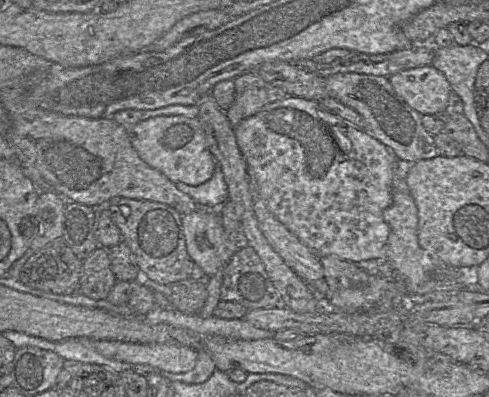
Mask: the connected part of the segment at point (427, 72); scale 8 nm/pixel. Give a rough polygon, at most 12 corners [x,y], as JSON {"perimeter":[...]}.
{"perimeter":[[432,65],[388,77],[421,115],[447,108],[451,86]]}

